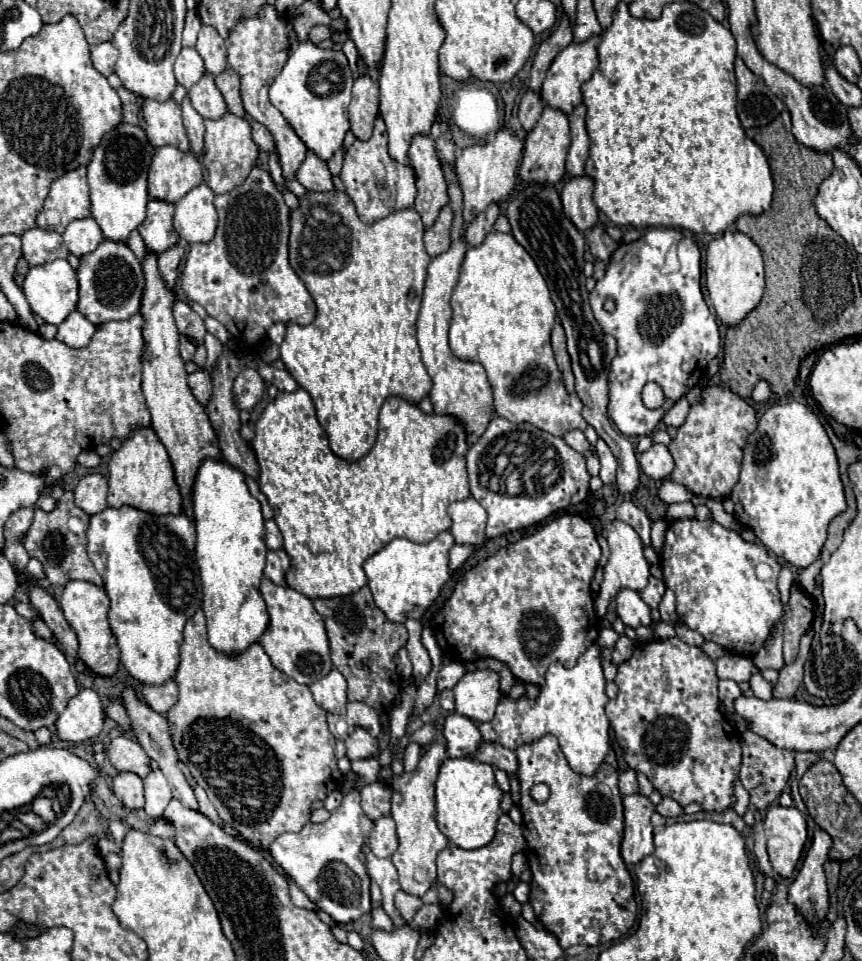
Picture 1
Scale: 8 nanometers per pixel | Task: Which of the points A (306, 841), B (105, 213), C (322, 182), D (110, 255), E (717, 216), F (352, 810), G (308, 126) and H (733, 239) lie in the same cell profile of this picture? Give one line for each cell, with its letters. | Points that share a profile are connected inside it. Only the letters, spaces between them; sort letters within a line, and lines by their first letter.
A F
B
C
D
E
G
H

